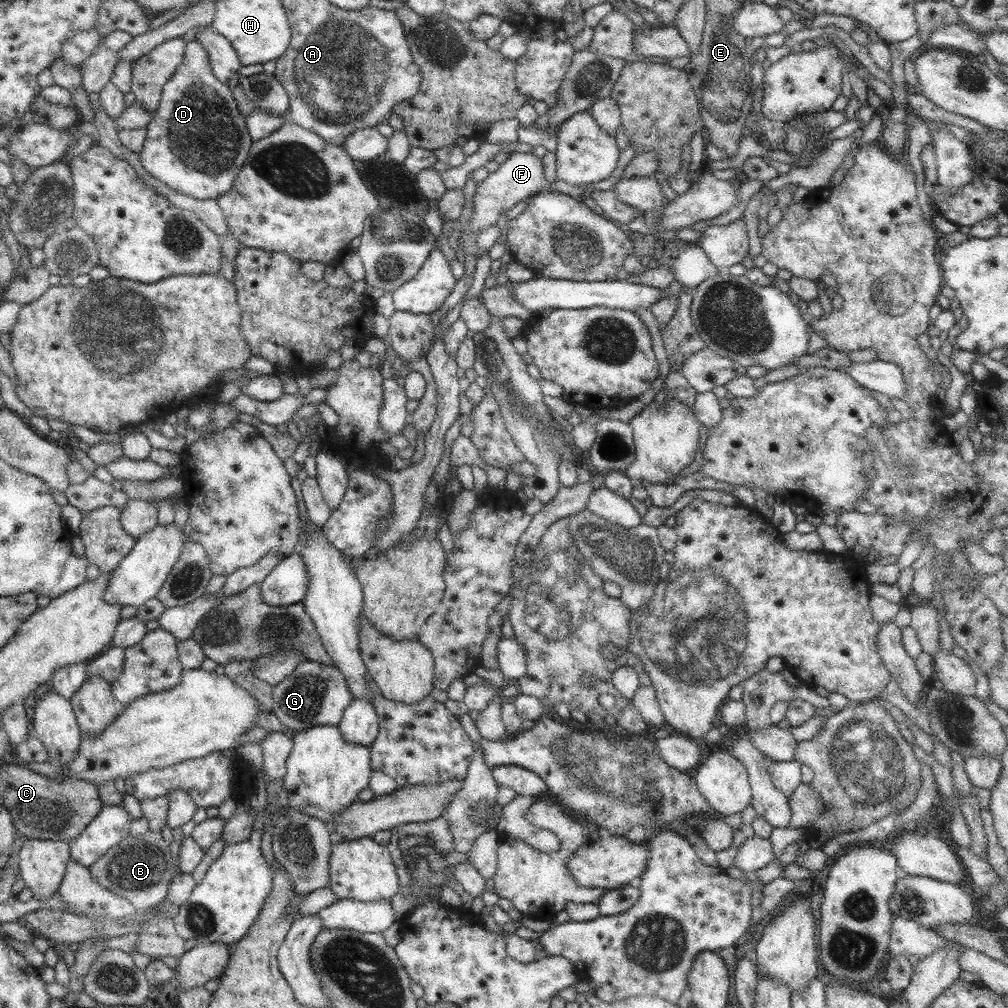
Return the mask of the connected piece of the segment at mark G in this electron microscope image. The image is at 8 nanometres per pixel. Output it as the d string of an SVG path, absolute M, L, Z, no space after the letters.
M302 660L289 677L273 686L272 701L270 712L283 727L297 732L315 726L337 726L343 711L353 702L353 693L346 678L334 666Z

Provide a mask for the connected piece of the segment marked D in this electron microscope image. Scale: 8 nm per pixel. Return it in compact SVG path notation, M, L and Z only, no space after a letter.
M198 40L186 43L185 58L162 87L161 102L157 111L151 114L151 122L146 126L146 138L139 152L141 166L153 180L163 182L169 190L195 200L216 200L231 191L238 173L249 158L253 142L230 89L214 76L209 55Z

